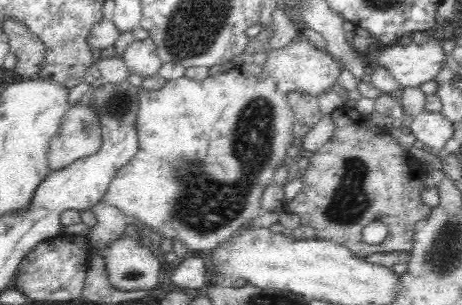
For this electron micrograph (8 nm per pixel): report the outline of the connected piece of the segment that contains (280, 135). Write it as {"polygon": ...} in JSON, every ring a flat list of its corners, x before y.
{"polygon":[[299,34,287,46,270,52,266,64,262,67,259,67,254,62,243,62,241,65,236,65,230,72,209,75,201,82,182,76,177,80,166,81,165,86,160,90,153,92,143,90,141,92,141,100,139,100,139,113,136,120,139,139,137,154,123,168,119,169,116,177,109,184,102,200,107,205,119,209,129,220,133,221,135,219,143,224,145,228,165,236,165,239,173,239,180,251,213,250,225,245,239,232,241,226,245,225,245,222,259,218,259,213,262,210,261,194,263,194,265,186,273,179,275,168,285,160,288,160,285,152,287,152,289,144,294,142,294,136,292,135,293,116,291,106,287,100,288,94,296,91,316,98,321,92,331,90,333,82,337,80,341,70,342,66,339,64,339,61,333,59,327,52,317,50,306,37]]}

